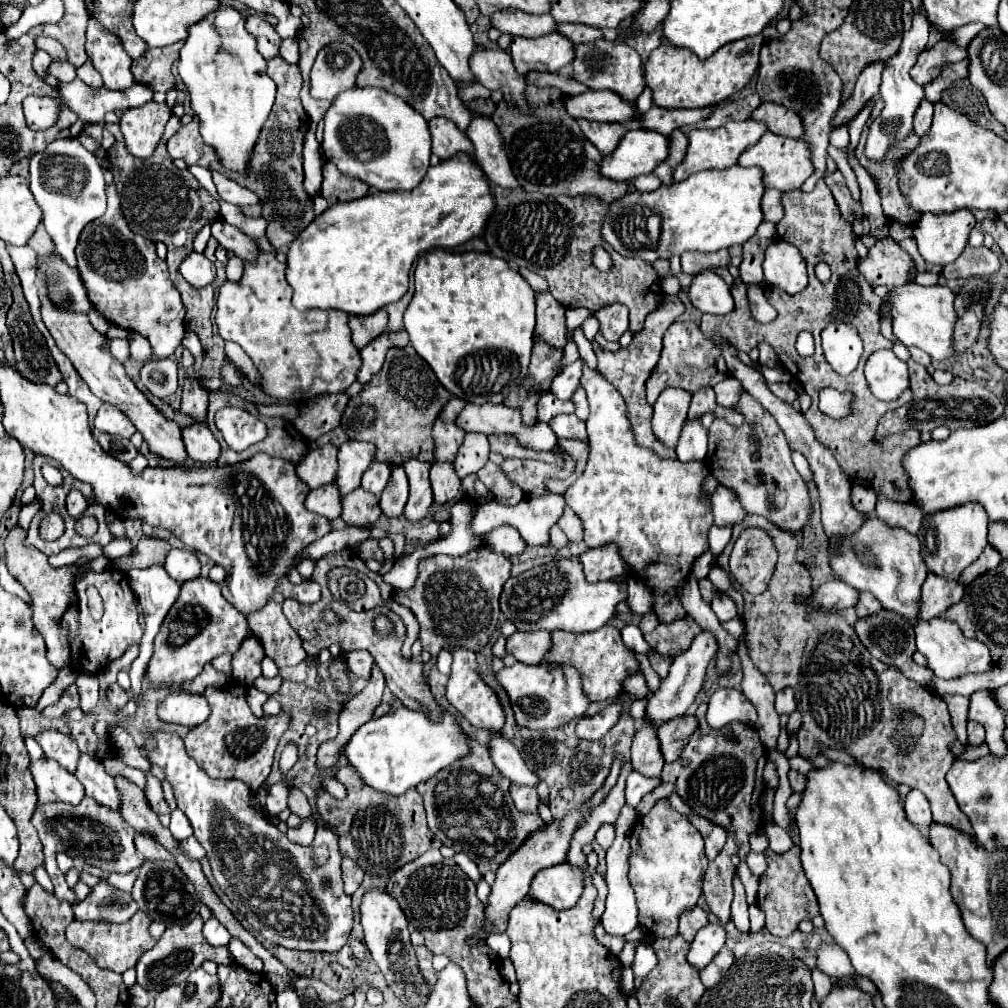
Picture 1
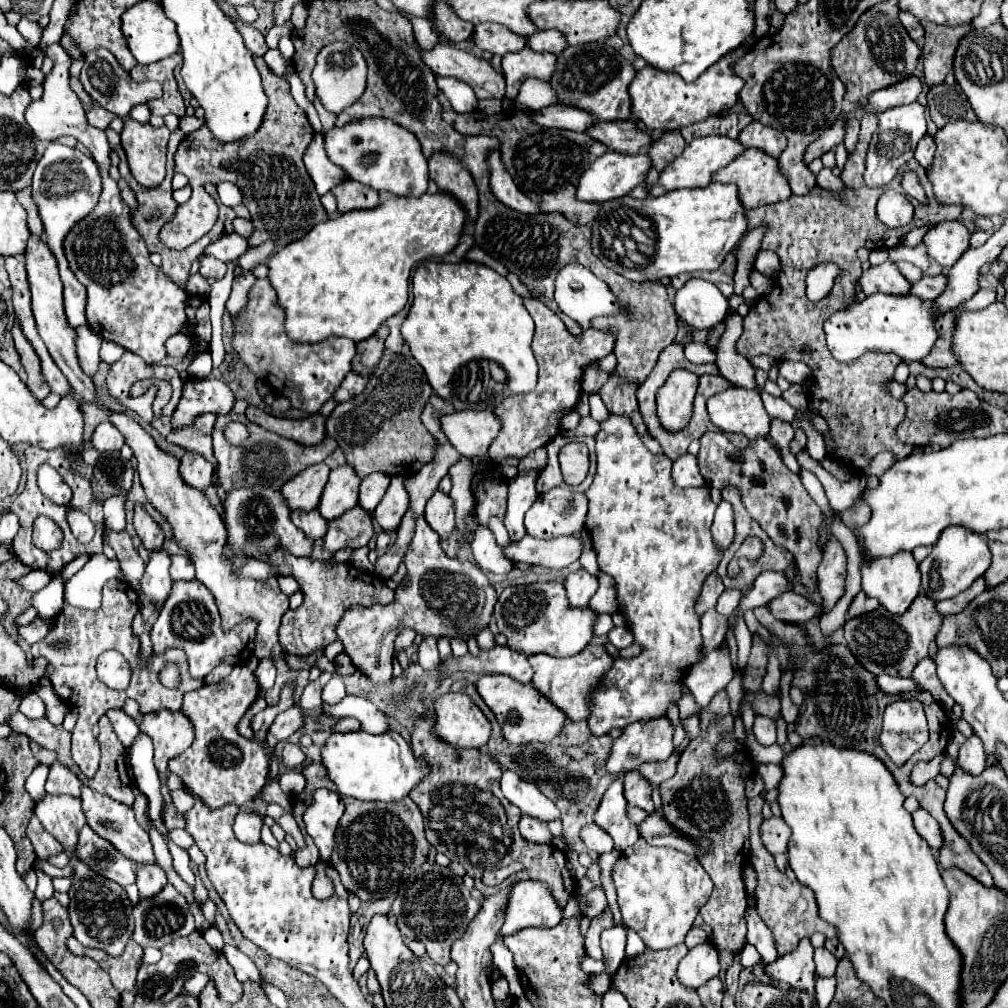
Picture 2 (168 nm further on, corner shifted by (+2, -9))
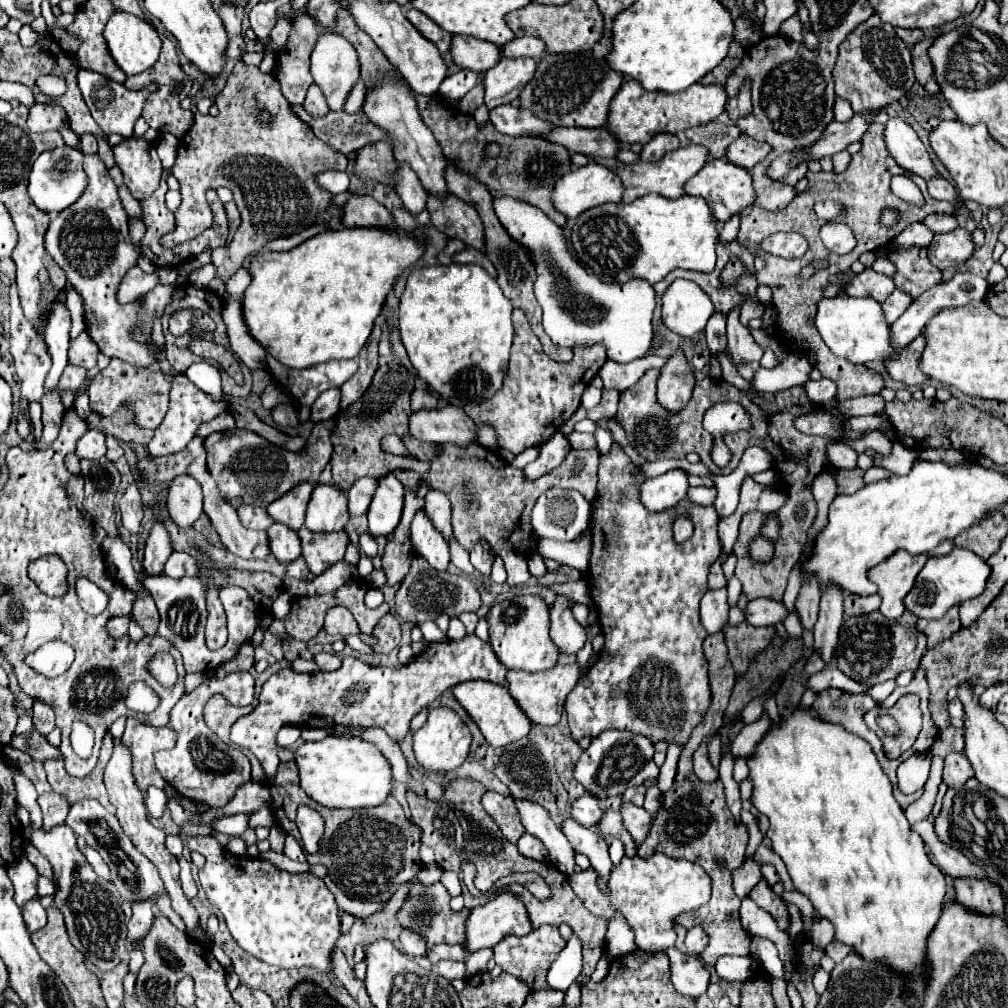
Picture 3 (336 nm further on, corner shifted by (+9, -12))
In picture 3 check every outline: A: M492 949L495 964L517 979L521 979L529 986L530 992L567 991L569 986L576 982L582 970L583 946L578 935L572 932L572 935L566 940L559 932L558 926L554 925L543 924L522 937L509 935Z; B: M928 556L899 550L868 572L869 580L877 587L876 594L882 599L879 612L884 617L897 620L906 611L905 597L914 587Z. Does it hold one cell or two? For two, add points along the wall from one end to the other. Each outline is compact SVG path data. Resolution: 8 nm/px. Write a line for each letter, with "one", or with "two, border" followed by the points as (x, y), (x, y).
A: two, border (568, 940), (552, 961), (546, 973), (546, 982), (550, 989)
B: one

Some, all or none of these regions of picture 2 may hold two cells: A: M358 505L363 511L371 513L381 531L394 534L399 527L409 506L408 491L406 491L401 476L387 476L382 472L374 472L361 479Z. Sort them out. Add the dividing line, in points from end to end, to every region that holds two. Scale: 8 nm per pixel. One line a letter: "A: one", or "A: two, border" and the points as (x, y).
A: two, border (391, 477), (385, 492), (372, 513)

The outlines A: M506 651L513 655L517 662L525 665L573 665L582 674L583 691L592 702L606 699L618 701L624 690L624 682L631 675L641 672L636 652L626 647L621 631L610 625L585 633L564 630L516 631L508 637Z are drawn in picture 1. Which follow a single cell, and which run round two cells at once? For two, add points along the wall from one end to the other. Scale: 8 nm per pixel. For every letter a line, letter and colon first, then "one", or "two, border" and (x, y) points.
A: two, border (551, 632), (551, 649), (540, 661), (541, 663)

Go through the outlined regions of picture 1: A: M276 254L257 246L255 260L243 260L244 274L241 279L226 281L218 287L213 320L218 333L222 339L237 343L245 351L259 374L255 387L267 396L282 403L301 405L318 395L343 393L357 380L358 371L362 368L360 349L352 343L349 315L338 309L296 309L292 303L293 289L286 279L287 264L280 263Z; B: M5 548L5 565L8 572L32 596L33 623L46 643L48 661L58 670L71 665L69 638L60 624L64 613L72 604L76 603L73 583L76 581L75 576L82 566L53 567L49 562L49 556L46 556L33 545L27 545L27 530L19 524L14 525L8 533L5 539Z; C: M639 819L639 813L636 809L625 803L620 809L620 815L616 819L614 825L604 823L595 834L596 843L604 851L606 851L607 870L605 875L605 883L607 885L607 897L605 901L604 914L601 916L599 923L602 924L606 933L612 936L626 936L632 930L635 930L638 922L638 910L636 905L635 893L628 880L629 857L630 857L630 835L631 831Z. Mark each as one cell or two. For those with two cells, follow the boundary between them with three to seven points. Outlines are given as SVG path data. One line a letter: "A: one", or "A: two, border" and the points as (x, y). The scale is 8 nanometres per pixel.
A: one
B: one
C: two, border (614, 825), (613, 841), (607, 851)

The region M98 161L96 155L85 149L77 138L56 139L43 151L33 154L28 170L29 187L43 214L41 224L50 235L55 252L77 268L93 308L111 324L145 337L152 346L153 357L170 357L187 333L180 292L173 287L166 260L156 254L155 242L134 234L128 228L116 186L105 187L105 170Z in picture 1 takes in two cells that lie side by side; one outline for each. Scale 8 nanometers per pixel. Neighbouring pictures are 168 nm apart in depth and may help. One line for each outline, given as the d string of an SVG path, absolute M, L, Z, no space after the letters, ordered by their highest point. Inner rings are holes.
M63 138L33 154L29 164L29 187L43 214L41 224L50 235L55 252L74 268L77 268L75 249L80 234L88 223L102 217L107 208L105 170L98 161L96 155L85 149L77 138Z
M111 184L106 187L105 193L107 193L106 212L102 217L94 219L84 227L75 249L77 270L84 283L85 291L93 308L108 322L145 337L152 346L153 357L160 359L170 357L181 345L187 333L185 308L180 292L173 287L166 260L156 254L155 242L145 239L142 235L134 234L128 228L121 211L121 199L116 186Z

